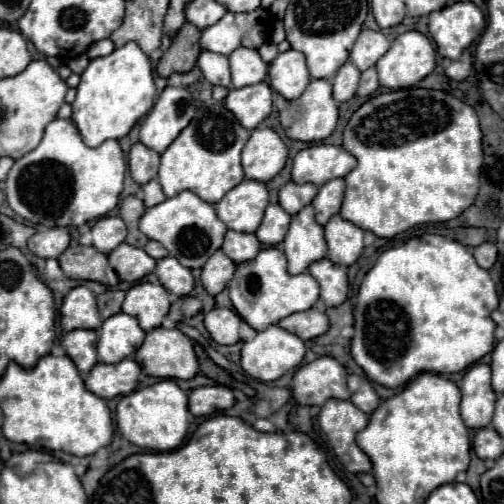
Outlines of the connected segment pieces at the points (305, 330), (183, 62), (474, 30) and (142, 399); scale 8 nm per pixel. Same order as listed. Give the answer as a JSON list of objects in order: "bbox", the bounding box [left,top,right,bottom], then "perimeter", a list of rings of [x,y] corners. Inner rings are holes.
[{"bbox":[278,309,328,339],"perimeter":[[[308,309],[302,313],[294,313],[278,323],[282,329],[298,335],[300,339],[314,339],[328,331],[328,317],[322,311]]]},{"bbox":[156,23,200,77],"perimeter":[[[184,23],[182,29],[178,31],[178,35],[172,39],[170,49],[158,61],[156,73],[160,77],[170,77],[172,73],[190,71],[200,53],[198,39],[200,39],[200,31],[192,23]],[[178,39],[182,39],[182,41],[178,41]]]},{"bbox":[428,3,486,59],"perimeter":[[[450,3],[430,13],[428,31],[442,57],[458,59],[466,47],[482,33],[486,21],[482,11],[472,3]]]},{"bbox":[116,379,188,449],"perimeter":[[[162,379],[154,385],[134,391],[132,395],[122,397],[116,407],[116,425],[124,439],[142,449],[178,449],[188,433],[188,397],[172,379]]]}]

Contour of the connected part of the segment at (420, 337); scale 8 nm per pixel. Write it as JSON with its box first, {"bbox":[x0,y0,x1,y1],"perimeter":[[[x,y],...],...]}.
{"bbox":[350,235,498,387],"perimeter":[[[422,235],[422,237],[414,237],[408,239],[406,243],[402,243],[400,247],[392,247],[386,249],[384,253],[380,253],[376,265],[366,273],[360,289],[358,289],[358,297],[356,297],[356,307],[354,307],[354,337],[352,337],[352,345],[350,345],[350,355],[352,359],[364,369],[364,373],[368,375],[368,379],[384,385],[384,387],[402,387],[404,383],[408,383],[412,377],[416,377],[418,373],[458,373],[464,371],[466,367],[470,367],[472,363],[476,363],[478,359],[482,359],[486,353],[494,348],[494,329],[496,323],[490,319],[490,313],[498,307],[498,295],[496,295],[496,287],[494,281],[490,279],[488,271],[482,271],[482,267],[478,267],[478,263],[472,257],[472,251],[468,247],[464,247],[458,241],[440,237],[440,235]]]}

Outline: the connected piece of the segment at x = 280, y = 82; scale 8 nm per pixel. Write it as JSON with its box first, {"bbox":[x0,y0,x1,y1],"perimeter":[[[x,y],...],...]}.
{"bbox":[268,49,310,99],"perimeter":[[[294,49],[280,53],[270,63],[268,79],[270,79],[270,87],[278,91],[284,99],[296,99],[306,89],[306,83],[310,83],[304,55]]]}

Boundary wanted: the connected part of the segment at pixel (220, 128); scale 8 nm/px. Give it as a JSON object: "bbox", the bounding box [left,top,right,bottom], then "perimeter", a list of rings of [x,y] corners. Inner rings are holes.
{"bbox":[158,105,250,203],"perimeter":[[[210,105],[198,109],[190,125],[174,139],[174,143],[162,153],[158,167],[158,183],[166,197],[174,197],[180,191],[194,191],[206,203],[218,203],[232,187],[244,181],[240,165],[240,153],[250,133],[244,129],[224,105]]]}

